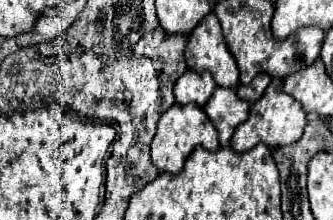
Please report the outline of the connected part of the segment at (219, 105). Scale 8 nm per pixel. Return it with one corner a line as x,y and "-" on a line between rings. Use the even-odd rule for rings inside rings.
218,86
214,90
208,104
204,106
204,112
210,116
220,134
220,146
228,146
234,128
248,118
248,110
250,104
246,104
246,100
240,100
234,88

